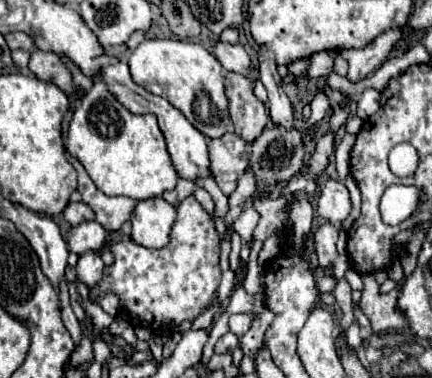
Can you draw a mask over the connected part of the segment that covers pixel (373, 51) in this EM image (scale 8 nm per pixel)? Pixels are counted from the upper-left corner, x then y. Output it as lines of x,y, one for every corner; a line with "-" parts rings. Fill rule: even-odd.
401,29
385,31
373,43
369,43
365,49
339,49
339,55
349,61
349,81
361,81
367,77
373,69
377,69
395,49
395,43
399,43
403,37

